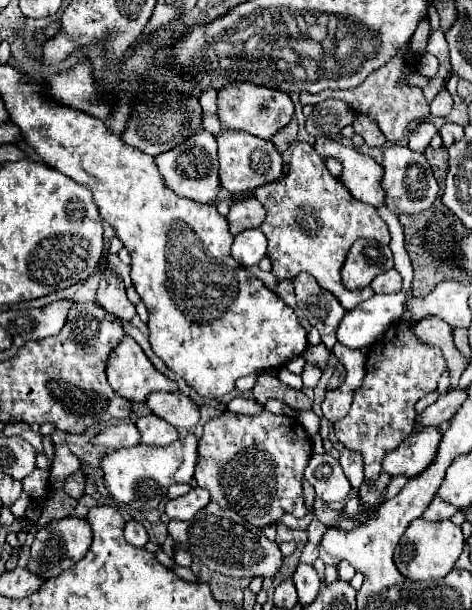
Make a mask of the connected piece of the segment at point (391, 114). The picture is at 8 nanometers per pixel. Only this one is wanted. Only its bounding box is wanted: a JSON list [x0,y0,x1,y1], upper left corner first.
[300,42,430,142]

